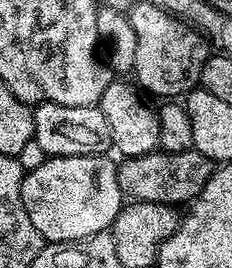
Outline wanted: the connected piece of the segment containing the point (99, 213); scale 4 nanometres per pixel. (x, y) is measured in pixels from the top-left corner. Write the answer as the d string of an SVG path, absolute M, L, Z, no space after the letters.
M97 155L94 157L50 157L41 160L41 165L36 165L33 169L29 168L25 172L24 182L22 183L22 203L26 207L26 215L30 215L30 223L34 223L34 227L38 227L38 231L43 235L45 242L77 241L78 239L92 237L96 233L111 230L112 224L116 221L117 215L125 204L126 194L120 187L120 170L117 162L115 160L112 162L110 158L111 156L108 155Z

